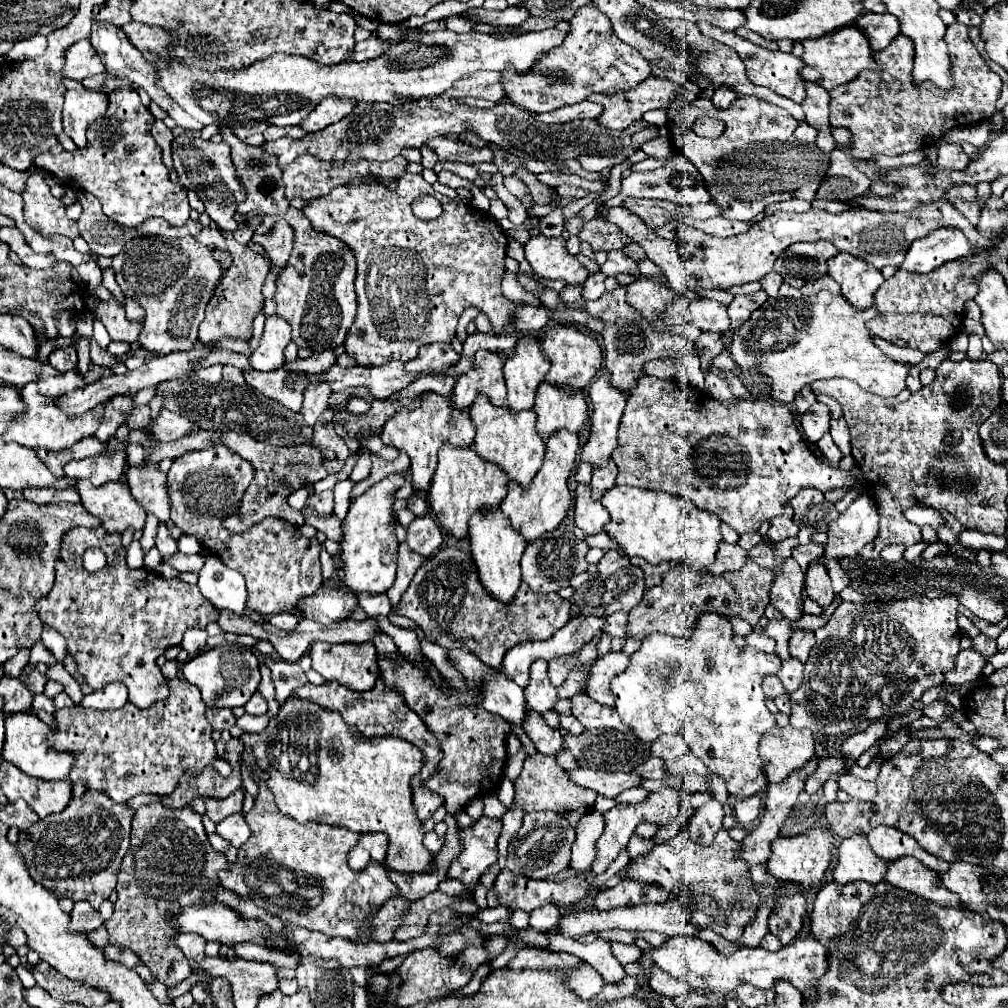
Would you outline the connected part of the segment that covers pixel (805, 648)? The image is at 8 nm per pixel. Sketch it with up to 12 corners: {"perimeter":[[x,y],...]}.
{"perimeter":[[794,631],[790,655],[806,661],[814,647],[814,633]]}

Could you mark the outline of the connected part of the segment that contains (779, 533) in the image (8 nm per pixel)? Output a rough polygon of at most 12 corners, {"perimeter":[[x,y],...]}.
{"perimeter":[[792,507],[770,521],[768,539],[784,541],[798,535]]}

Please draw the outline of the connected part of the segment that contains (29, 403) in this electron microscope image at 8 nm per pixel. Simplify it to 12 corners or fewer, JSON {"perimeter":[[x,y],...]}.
{"perimeter":[[36,385],[4,431],[6,443],[64,451],[92,437],[103,403],[80,417],[56,409]]}

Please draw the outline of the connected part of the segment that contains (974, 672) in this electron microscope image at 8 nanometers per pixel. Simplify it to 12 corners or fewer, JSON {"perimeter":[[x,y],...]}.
{"perimeter":[[974,649],[956,655],[944,681],[962,685],[982,675],[986,659]]}

